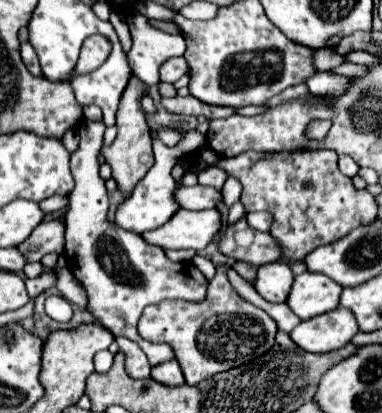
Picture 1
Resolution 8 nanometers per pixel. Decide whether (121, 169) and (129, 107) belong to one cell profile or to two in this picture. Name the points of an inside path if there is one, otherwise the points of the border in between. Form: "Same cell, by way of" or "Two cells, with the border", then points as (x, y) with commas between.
Same cell, by way of (127, 137)

